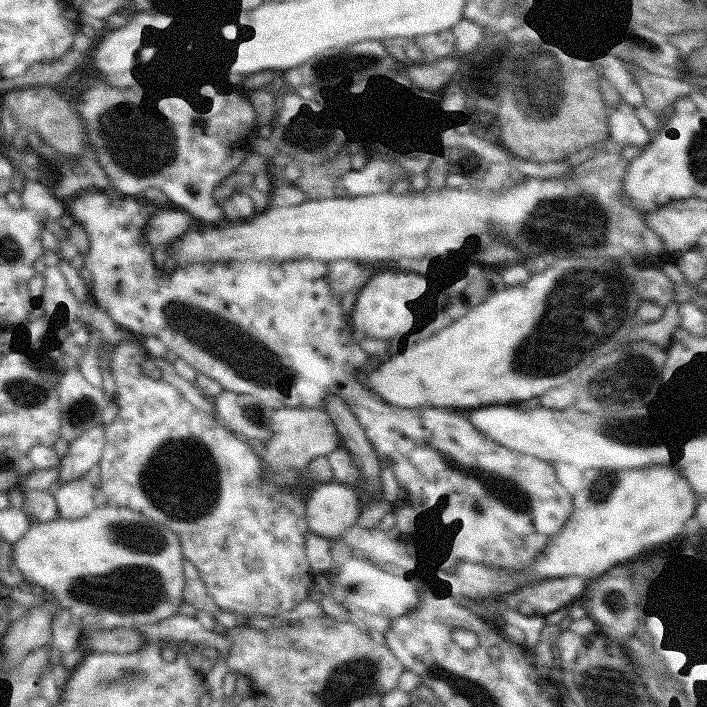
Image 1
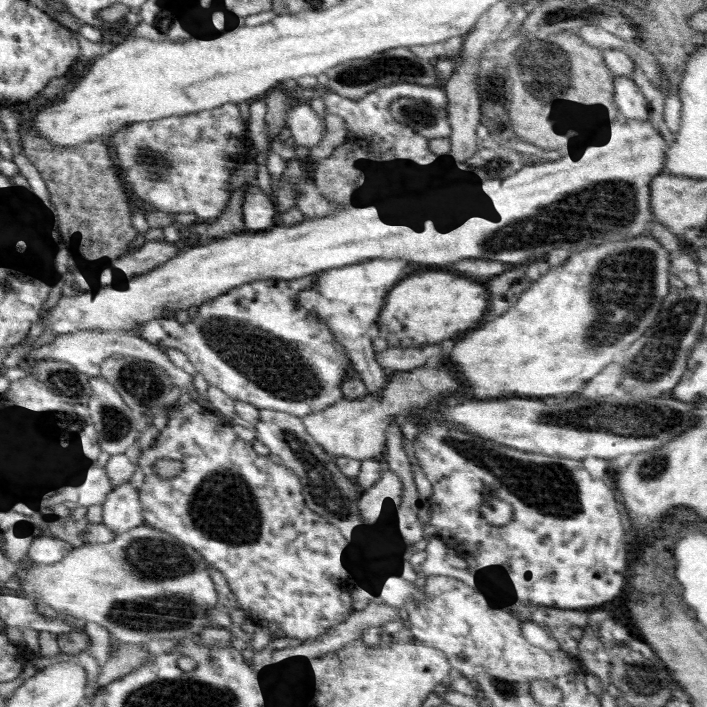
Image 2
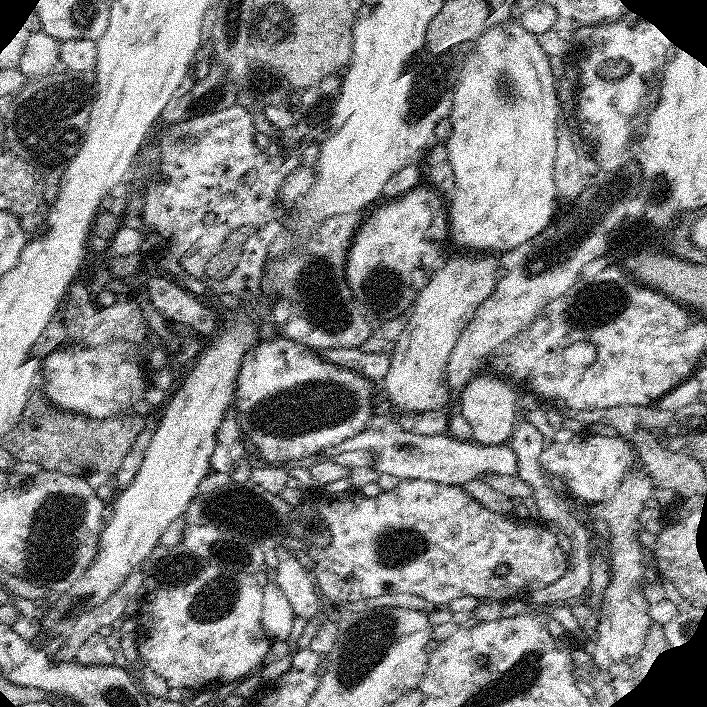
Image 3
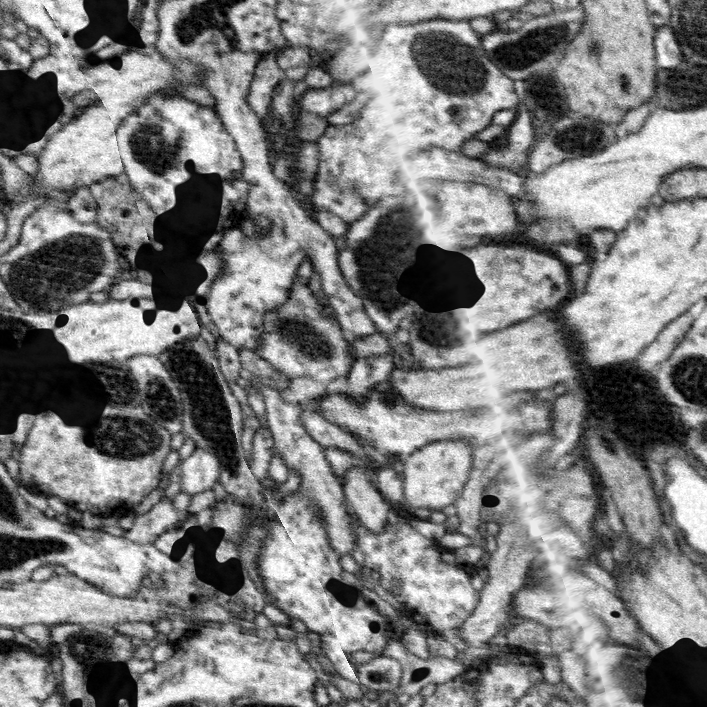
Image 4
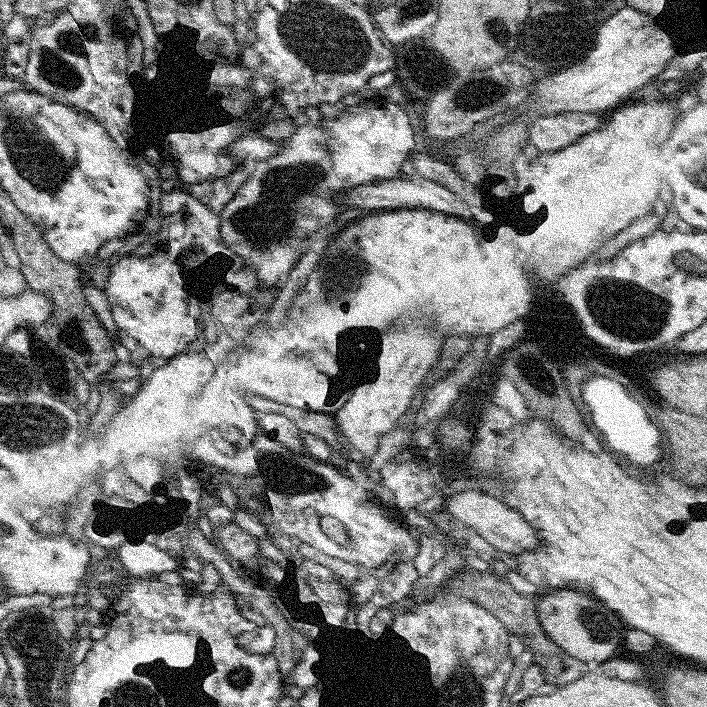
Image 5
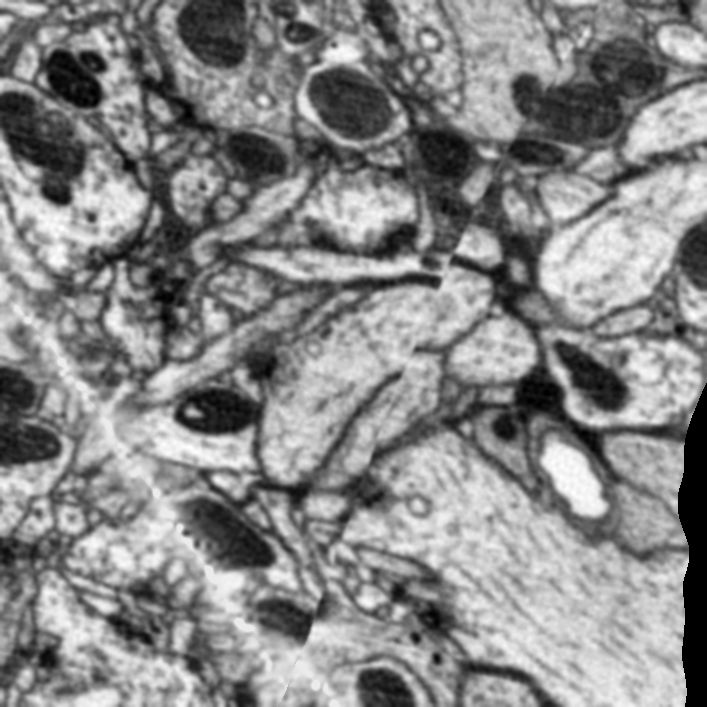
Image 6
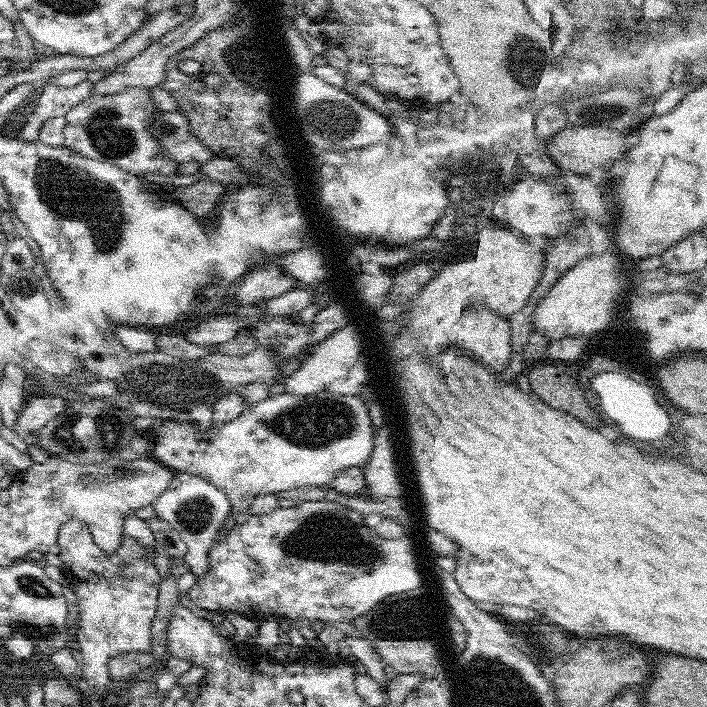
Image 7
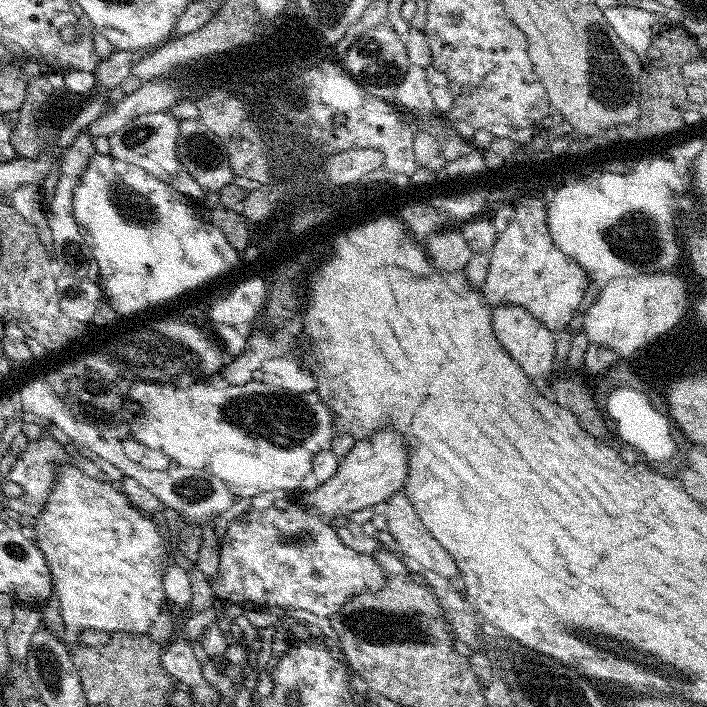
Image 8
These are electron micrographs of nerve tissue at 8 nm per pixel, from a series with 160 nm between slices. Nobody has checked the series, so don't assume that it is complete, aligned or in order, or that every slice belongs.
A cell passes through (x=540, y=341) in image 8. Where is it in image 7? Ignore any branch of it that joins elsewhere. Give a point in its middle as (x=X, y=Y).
(x=479, y=329)

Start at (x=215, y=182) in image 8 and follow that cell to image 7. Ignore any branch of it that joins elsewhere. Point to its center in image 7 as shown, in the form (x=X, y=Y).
(x=170, y=129)

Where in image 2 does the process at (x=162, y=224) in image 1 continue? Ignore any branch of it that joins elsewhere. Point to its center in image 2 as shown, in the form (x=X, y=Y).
(x=153, y=254)

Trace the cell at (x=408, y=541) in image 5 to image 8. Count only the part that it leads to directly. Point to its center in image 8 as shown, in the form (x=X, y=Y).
(x=293, y=558)

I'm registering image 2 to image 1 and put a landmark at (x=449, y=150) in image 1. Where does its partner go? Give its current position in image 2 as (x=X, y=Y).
(x=463, y=151)

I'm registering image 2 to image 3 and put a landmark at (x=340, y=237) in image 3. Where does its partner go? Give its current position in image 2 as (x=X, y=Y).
(x=411, y=259)

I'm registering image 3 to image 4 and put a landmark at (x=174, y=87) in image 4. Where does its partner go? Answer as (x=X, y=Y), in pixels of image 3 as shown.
(x=3, y=354)

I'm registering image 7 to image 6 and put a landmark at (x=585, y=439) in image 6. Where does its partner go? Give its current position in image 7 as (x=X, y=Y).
(x=656, y=391)

